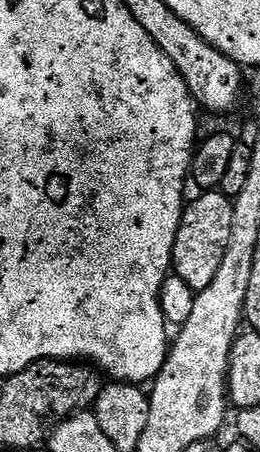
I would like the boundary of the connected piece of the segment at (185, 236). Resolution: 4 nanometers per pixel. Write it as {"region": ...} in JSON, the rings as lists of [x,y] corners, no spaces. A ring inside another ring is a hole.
{"region":[[[219,190],[202,191],[198,200],[190,199],[181,213],[181,225],[175,234],[172,271],[195,293],[207,290],[219,266],[223,266],[223,254],[231,244],[231,222],[234,201]]]}

